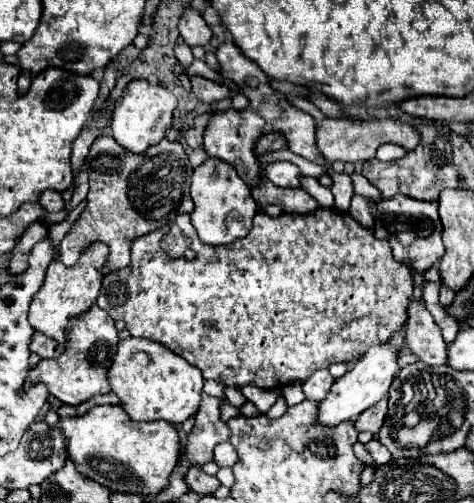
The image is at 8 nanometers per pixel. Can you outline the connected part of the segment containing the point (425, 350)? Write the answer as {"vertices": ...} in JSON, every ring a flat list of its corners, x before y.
{"vertices":[[412,298,408,306,408,322,404,334,408,350,424,364,446,362,446,342,440,326,434,322,422,298]]}

